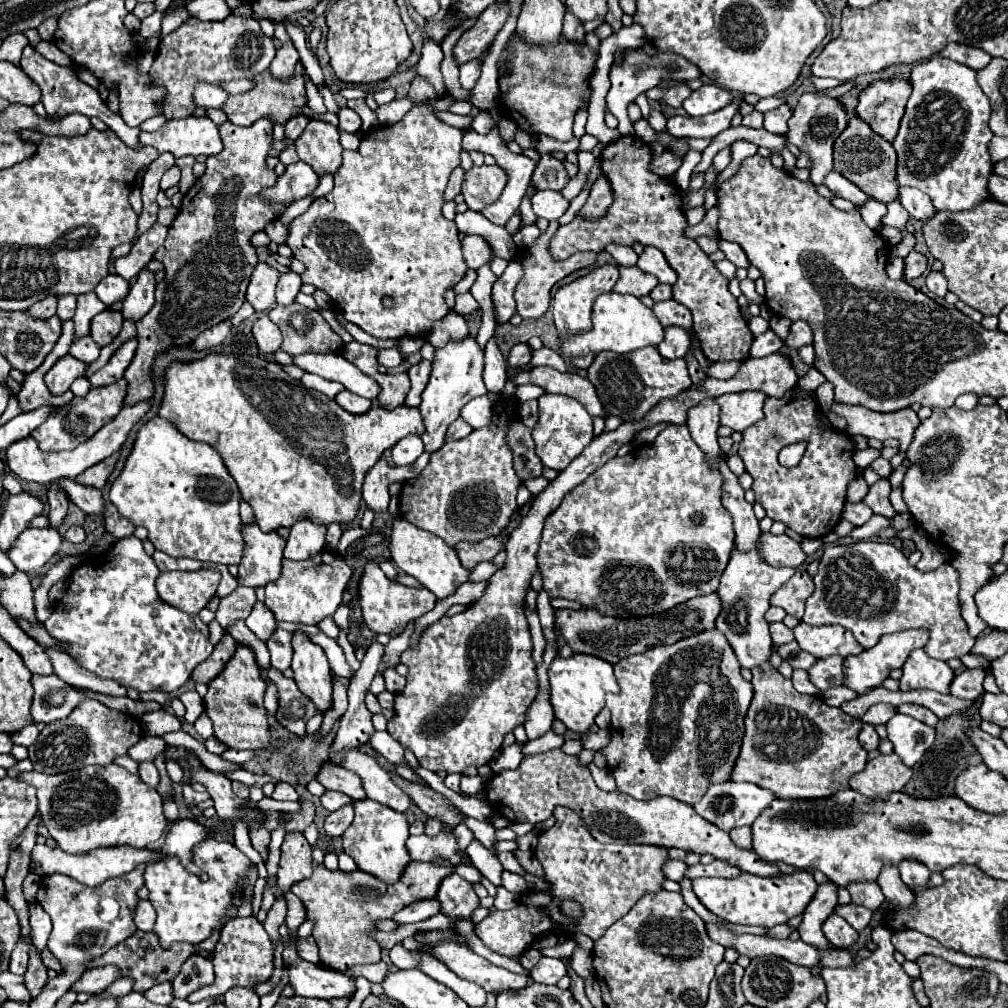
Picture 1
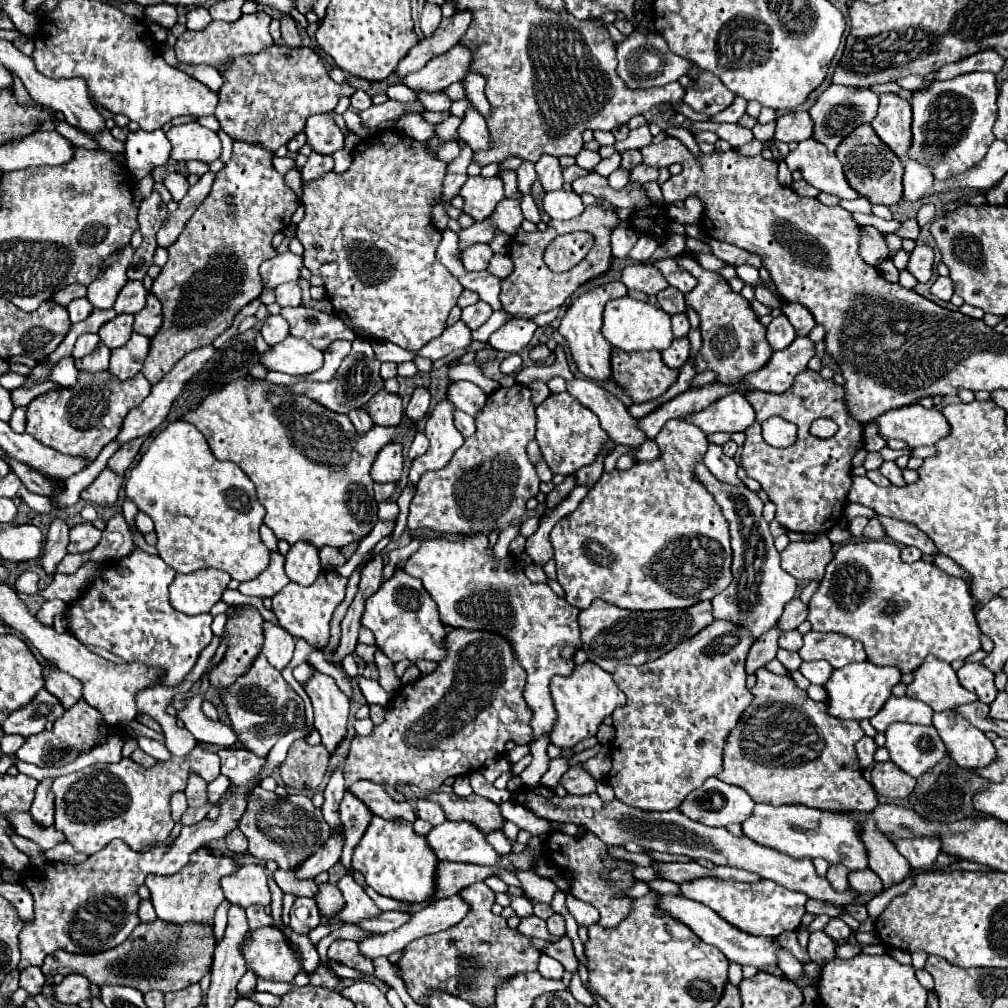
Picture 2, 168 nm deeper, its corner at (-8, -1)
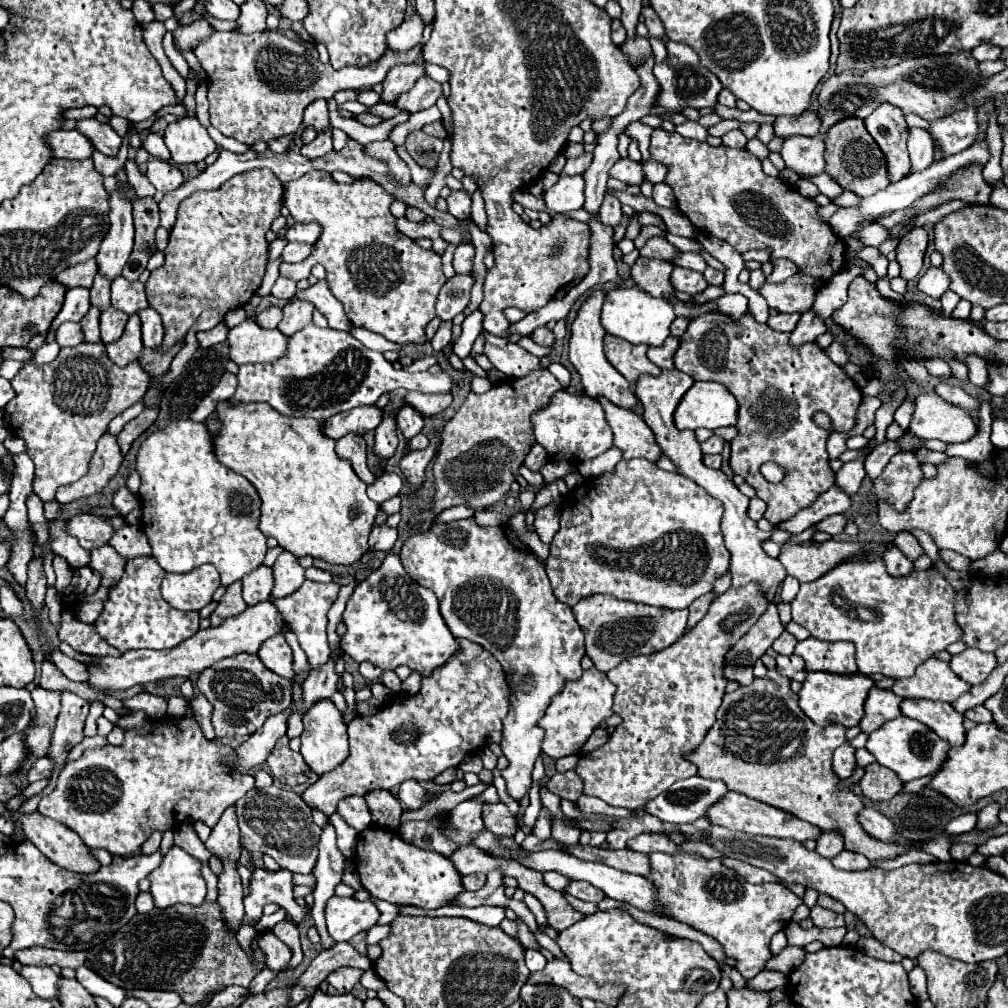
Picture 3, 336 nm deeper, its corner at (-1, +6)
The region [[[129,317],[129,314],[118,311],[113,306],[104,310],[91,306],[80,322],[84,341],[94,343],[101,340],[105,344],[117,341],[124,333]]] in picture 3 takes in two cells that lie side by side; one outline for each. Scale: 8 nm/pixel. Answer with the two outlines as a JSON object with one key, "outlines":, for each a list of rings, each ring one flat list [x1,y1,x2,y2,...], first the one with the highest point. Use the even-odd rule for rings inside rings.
{"outlines":[[[91,306,88,313,81,319,81,328,84,334,84,341,94,343,100,341,100,315,101,308]],[[110,306,100,315,100,340,105,344,113,343,124,333,129,314]]]}

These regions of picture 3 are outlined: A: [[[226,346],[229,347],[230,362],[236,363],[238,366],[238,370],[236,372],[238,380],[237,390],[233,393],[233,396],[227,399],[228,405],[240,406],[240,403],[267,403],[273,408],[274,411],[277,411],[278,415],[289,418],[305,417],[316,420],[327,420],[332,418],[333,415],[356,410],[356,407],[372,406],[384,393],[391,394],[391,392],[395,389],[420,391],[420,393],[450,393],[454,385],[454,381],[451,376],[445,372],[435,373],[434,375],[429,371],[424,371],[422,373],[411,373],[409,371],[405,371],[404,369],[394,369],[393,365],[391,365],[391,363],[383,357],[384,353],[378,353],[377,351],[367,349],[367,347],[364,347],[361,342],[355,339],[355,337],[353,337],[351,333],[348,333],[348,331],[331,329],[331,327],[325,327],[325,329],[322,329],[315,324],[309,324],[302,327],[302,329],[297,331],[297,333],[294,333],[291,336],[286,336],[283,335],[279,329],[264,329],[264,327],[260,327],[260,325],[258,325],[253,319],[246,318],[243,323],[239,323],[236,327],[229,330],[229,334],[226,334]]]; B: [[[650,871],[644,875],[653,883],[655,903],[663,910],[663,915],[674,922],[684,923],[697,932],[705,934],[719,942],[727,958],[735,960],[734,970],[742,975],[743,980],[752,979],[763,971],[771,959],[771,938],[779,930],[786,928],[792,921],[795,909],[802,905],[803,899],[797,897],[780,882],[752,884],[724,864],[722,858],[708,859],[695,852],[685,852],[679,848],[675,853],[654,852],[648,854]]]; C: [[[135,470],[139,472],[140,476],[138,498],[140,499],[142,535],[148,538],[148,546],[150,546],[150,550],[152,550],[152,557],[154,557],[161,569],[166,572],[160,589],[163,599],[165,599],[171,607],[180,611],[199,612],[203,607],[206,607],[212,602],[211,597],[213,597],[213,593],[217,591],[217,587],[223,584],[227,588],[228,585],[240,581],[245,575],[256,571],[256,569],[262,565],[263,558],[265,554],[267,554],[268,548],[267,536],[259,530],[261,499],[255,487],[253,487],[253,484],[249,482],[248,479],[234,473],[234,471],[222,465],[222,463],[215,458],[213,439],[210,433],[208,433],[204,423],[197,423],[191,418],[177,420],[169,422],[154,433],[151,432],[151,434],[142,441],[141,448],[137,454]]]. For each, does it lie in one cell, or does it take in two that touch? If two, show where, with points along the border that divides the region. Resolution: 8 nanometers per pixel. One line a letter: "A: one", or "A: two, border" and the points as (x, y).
A: two, border (288, 336), (285, 343), (285, 351), (276, 359), (269, 362), (247, 362), (238, 366)
B: one
C: two, border (166, 573), (187, 572), (200, 564), (209, 563), (218, 573), (222, 583)

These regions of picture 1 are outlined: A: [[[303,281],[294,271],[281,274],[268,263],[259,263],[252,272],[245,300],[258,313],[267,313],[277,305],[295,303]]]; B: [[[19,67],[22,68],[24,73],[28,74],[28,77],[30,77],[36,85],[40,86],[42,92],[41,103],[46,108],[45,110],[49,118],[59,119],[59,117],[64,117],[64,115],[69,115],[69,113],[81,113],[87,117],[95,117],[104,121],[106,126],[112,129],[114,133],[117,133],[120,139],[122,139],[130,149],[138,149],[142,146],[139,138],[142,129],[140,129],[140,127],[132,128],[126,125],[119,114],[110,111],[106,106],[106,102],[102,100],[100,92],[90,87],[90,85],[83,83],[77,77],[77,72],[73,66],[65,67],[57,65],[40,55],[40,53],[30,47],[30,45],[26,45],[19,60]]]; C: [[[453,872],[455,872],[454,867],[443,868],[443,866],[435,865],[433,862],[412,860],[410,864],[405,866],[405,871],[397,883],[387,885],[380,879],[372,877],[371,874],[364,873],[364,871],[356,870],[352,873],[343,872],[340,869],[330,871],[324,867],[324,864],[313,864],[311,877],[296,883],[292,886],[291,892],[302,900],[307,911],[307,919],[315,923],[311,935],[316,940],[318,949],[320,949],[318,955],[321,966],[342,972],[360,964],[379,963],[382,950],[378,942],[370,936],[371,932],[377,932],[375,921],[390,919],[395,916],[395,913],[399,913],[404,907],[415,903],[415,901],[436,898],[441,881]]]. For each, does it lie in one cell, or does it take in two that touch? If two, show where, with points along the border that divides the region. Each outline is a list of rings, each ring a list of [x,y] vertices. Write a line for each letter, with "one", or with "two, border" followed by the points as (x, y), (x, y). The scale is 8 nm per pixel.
A: two, border (281, 274), (274, 289), (275, 303)
B: one
C: one

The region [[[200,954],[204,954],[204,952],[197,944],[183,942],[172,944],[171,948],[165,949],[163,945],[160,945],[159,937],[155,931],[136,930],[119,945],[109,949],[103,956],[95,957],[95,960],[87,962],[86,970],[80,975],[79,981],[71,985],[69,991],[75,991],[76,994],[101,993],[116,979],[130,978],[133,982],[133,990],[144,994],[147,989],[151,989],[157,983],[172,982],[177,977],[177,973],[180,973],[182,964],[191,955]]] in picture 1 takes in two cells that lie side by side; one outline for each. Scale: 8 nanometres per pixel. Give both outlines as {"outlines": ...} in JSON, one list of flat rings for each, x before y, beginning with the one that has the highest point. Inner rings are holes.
{"outlines":[[[136,930,119,945,109,949,103,956,95,957,95,960,87,962,86,969,105,967,106,965,117,966,121,978,130,978,133,982,133,990,144,994,147,989,151,989,157,983,172,982,177,977,177,973,180,973,182,964,191,955,200,954,204,954,204,952,197,944,183,942,172,944,171,948,165,949,163,945,160,945,159,937,155,931]],[[114,965,86,969,84,973,80,975,79,981,71,985,69,991,75,991,76,994,101,993,108,985,111,985,113,981,119,978,121,978,119,969]]]}

